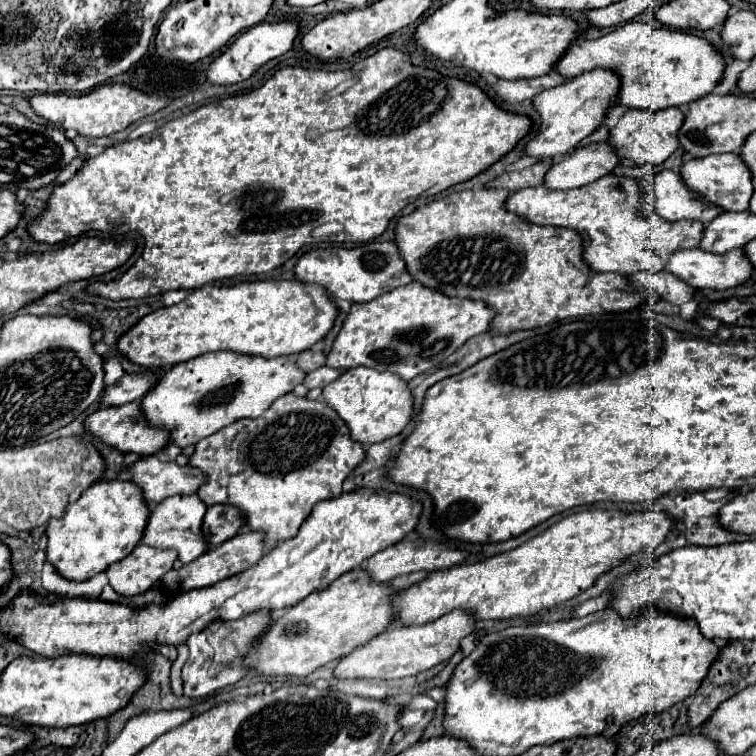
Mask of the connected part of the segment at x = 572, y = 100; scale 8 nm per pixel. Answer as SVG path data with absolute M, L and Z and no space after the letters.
M594 69L570 79L564 85L542 91L534 97L534 107L540 115L540 129L524 147L524 155L534 159L548 159L570 153L584 137L588 137L604 119L608 107L614 105L620 81L618 75L606 69Z

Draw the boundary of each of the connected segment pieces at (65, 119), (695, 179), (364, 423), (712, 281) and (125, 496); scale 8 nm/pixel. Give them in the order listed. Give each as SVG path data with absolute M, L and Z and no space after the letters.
M100 85L92 89L92 93L80 97L66 95L66 93L56 93L56 95L38 93L30 97L30 107L34 109L36 115L44 117L50 123L60 125L62 129L76 129L84 137L104 137L122 131L128 125L160 111L162 107L166 107L166 97L146 95L128 85Z
M732 153L690 159L682 165L680 175L682 175L682 181L688 185L688 189L696 191L700 197L722 207L724 211L746 211L750 197L754 193L748 167L742 163L742 159L738 155L732 155Z
M368 367L346 369L336 381L322 389L322 401L342 417L352 439L364 445L398 435L412 417L412 395L406 381L394 373L380 373Z
M700 247L694 249L682 249L678 253L672 253L668 257L666 263L666 271L674 273L676 277L680 277L682 281L690 283L694 289L714 289L714 291L722 291L728 287L736 287L740 283L744 283L750 275L752 275L752 265L750 261L744 257L742 249L732 249L724 255L714 255L708 251L702 251Z
M114 479L90 485L76 503L66 507L64 517L48 521L46 561L52 563L64 579L76 583L106 571L138 545L150 515L150 509L142 499L142 491L132 481Z

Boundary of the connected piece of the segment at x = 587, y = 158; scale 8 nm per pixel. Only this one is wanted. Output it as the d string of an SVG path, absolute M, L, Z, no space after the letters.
M590 143L554 163L544 175L544 187L552 191L582 187L608 175L618 163L620 159L608 143Z

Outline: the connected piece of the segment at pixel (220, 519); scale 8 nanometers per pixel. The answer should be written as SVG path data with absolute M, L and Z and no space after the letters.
M212 505L206 511L202 533L208 547L218 547L226 539L234 537L238 529L244 525L244 517L236 507L230 505Z

